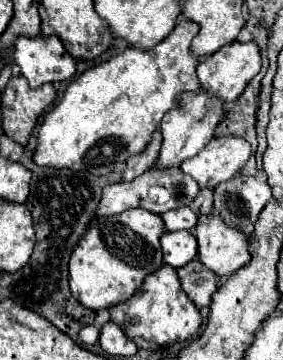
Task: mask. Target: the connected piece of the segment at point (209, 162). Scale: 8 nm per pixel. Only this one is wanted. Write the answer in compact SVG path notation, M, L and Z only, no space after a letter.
M239 136L213 138L197 156L185 160L181 170L197 180L201 188L215 188L239 174L249 160L251 146Z

